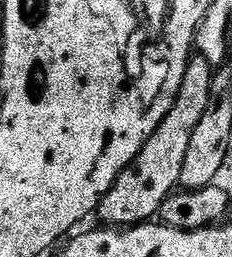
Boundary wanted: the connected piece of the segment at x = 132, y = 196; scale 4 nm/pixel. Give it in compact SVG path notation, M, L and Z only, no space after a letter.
M199 54L193 55L185 70L185 78L180 89L174 92L170 114L162 118L158 130L150 134L146 146L134 158L134 162L114 182L114 186L102 198L98 209L108 226L135 226L151 221L159 213L162 202L177 191L180 184L182 162L194 128L202 119L207 103L210 102L210 84L214 73L213 65L205 62Z

